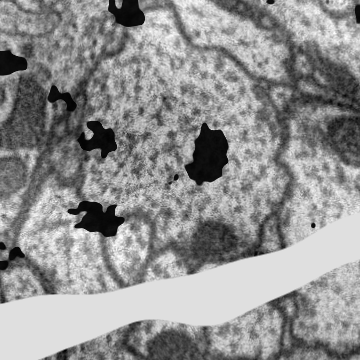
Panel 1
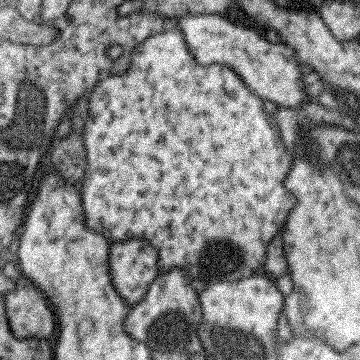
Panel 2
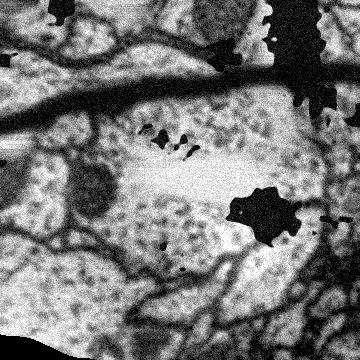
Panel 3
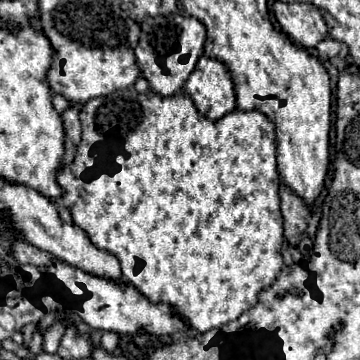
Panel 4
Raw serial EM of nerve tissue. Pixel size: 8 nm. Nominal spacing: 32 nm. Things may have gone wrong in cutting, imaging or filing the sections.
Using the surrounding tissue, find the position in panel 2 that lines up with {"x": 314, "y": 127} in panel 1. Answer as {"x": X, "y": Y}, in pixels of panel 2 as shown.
{"x": 319, "y": 148}

